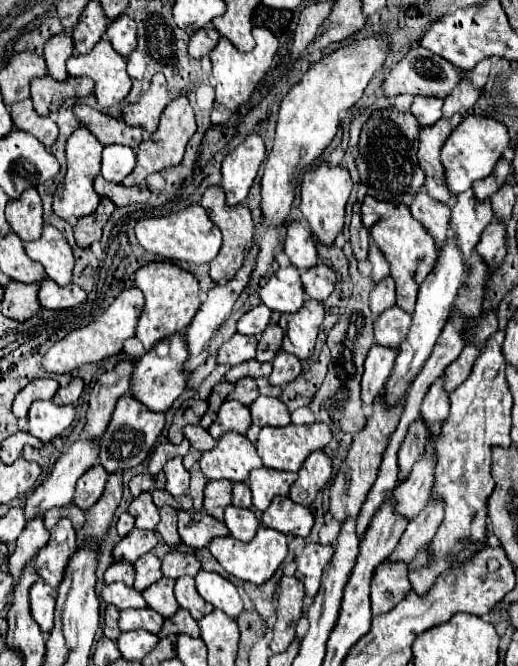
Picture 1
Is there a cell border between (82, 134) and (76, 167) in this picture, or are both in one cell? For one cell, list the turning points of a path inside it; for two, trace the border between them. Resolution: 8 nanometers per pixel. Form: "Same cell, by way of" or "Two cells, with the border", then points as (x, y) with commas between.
Same cell, by way of (78, 151)

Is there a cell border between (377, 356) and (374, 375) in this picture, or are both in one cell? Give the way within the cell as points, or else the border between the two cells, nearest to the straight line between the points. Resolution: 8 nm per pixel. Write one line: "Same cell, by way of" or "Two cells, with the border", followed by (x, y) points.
Same cell, by way of (378, 366)

